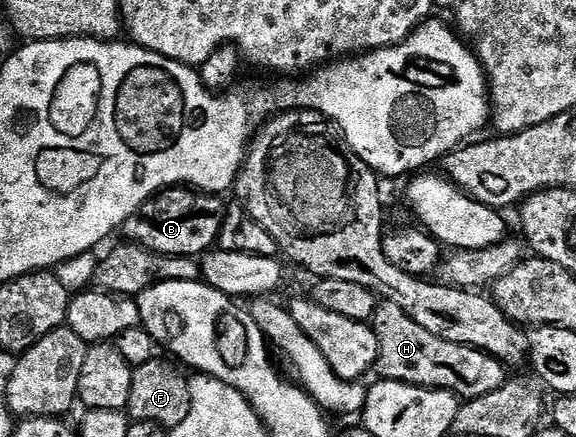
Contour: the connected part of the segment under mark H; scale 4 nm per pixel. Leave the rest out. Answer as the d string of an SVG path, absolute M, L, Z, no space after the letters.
M379 302L374 311L372 326L378 338L377 370L383 379L395 379L401 383L411 383L417 387L435 387L441 391L451 391L463 400L475 399L484 393L492 393L507 382L507 368L476 347L463 343L444 341L436 333L428 333L421 325L416 325L400 305Z

